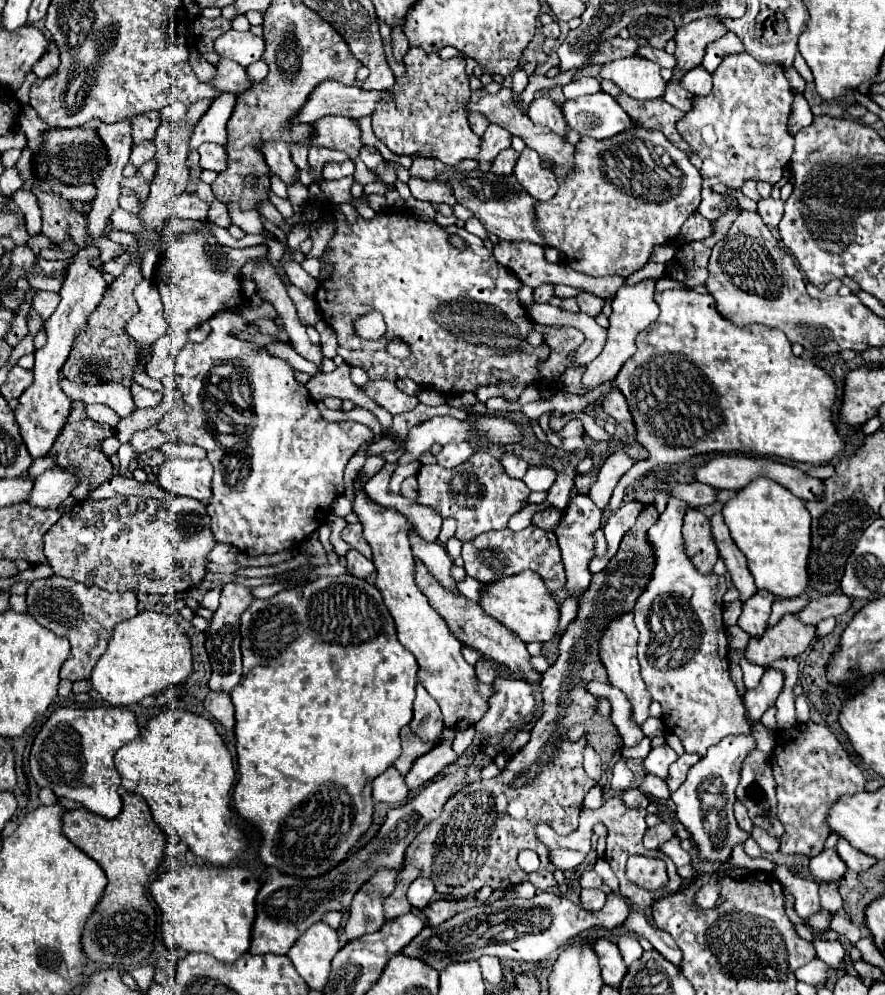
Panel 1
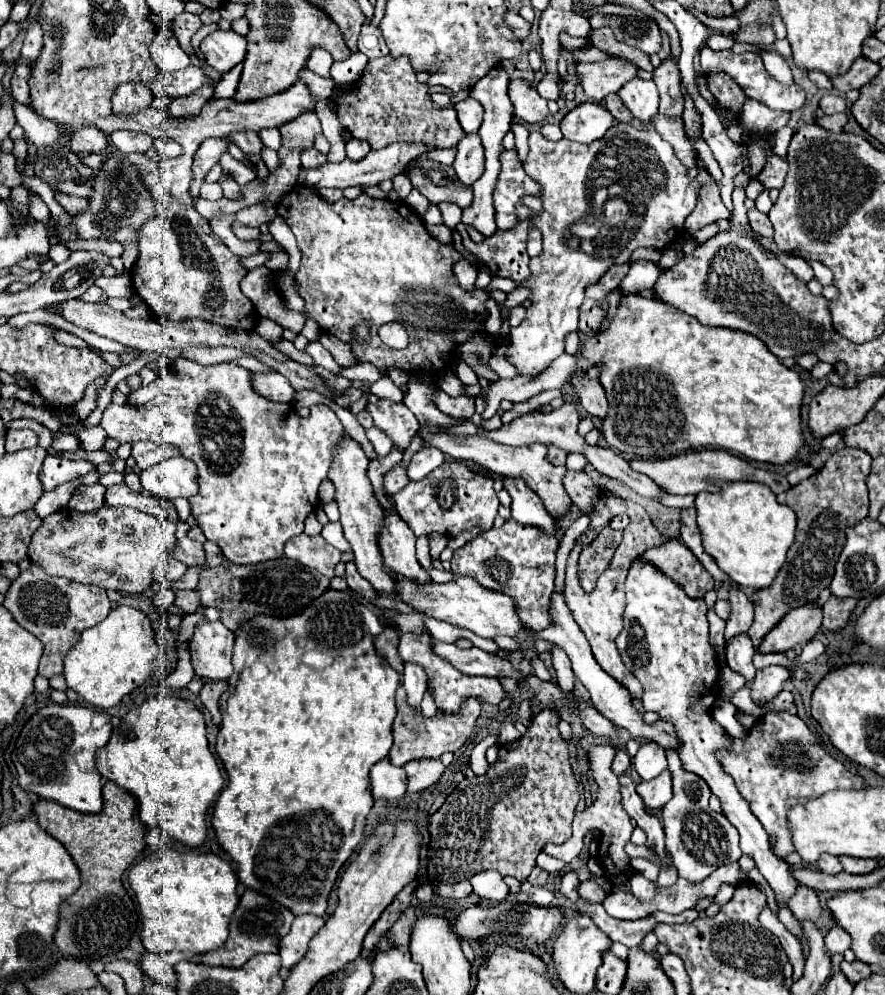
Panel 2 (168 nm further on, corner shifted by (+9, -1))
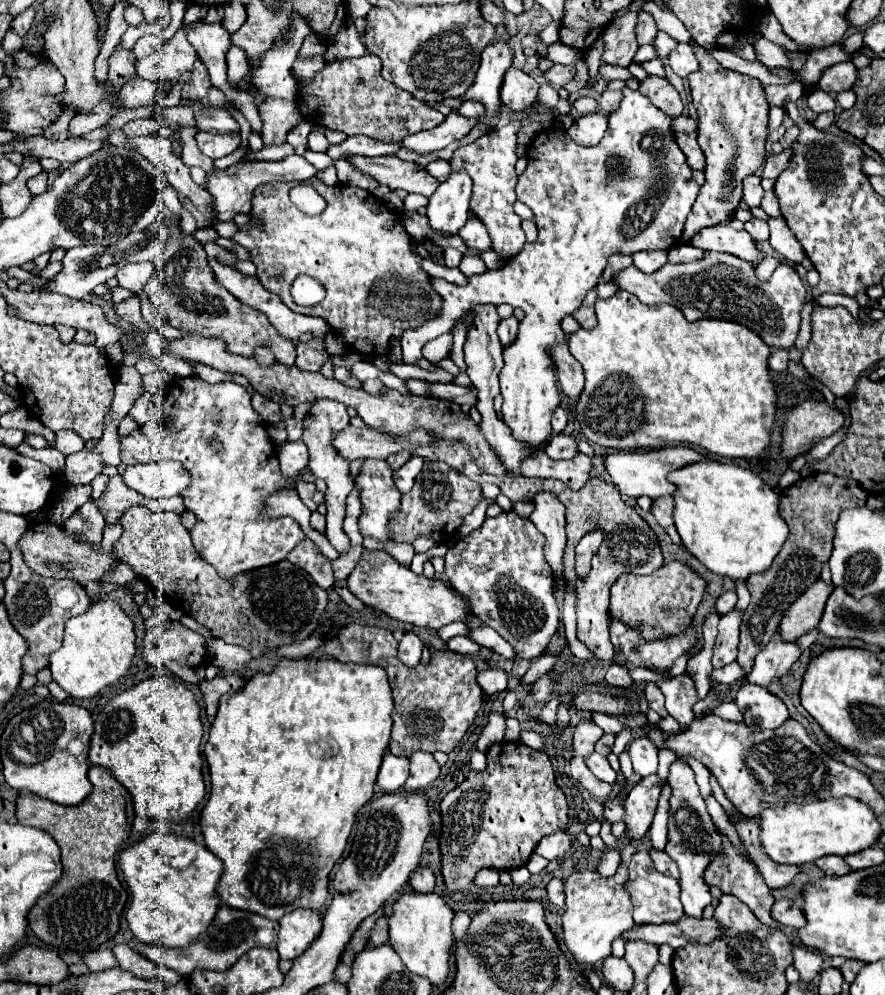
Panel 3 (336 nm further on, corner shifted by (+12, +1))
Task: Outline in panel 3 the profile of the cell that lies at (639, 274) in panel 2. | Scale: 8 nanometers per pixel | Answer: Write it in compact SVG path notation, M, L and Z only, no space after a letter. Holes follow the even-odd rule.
M638 251L632 255L632 259L640 271L652 273L654 269L660 269L662 265L668 263L668 253L666 251Z

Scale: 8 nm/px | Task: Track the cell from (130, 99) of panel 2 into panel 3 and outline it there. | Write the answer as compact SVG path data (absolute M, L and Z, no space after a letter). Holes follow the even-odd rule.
M116 45L114 53L108 59L110 63L110 71L108 71L108 81L114 87L122 87L126 81L130 81L134 77L134 63L136 63L136 55L132 53L132 49L122 49L120 45Z

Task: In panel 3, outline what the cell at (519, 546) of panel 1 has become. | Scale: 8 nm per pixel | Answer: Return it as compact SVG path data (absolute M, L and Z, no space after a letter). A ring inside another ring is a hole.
M504 511L494 519L486 519L480 529L472 531L466 539L458 541L452 549L448 549L444 571L448 583L460 595L468 597L472 605L472 615L484 625L496 629L498 635L514 647L518 657L530 661L544 653L560 625L560 609L554 599L554 577L550 573L550 565L544 559L542 547L544 535L532 525L530 519L524 519L514 511Z

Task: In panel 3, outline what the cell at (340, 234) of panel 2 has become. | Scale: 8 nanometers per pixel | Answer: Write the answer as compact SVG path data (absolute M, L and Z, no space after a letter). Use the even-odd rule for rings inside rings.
M316 177L308 179L306 183L312 185L326 199L326 209L320 215L312 217L302 213L288 197L288 183L266 183L254 189L250 225L238 225L238 231L230 239L250 251L250 261L258 267L258 281L268 291L276 293L294 313L322 317L336 331L336 335L340 335L356 351L362 351L366 355L386 355L388 339L400 337L404 329L418 327L426 319L436 317L442 299L432 289L428 273L420 269L420 257L412 253L412 237L406 233L398 213L388 211L382 201L360 187L342 183L326 187ZM300 273L316 277L326 287L326 297L322 303L314 307L300 307L292 301L290 285L292 279L296 279Z

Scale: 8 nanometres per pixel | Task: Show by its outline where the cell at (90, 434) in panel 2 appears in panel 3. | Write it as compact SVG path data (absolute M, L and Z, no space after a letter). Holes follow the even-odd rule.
M58 431L56 433L56 449L64 455L70 455L70 453L84 449L84 441L80 441L80 437L72 431Z

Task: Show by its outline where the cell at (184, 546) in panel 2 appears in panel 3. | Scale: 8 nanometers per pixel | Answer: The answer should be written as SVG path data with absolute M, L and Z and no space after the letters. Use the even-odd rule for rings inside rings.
M130 507L120 523L124 533L116 543L118 557L140 579L150 581L174 603L184 605L182 611L210 629L214 637L244 647L252 657L262 657L292 641L308 639L326 611L328 593L290 561L240 573L234 581L220 581L216 571L196 555L190 533L180 523L180 515Z

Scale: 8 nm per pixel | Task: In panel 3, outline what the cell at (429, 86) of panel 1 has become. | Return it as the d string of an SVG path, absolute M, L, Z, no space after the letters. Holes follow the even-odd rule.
M372 53L358 59L330 61L312 81L298 81L296 105L310 125L342 131L346 135L366 135L384 143L400 143L408 133L420 133L444 121L438 109L384 81L380 75L380 59Z

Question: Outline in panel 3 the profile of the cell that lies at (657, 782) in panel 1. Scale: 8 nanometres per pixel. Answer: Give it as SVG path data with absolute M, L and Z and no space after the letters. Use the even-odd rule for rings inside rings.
M604 734L595 745L595 752L607 757L610 754L610 748L613 748L615 735Z

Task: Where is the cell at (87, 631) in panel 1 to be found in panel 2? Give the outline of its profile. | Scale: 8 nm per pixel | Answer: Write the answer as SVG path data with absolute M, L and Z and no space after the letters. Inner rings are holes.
M31 565L29 571L21 571L21 575L13 581L5 595L5 603L15 621L31 631L41 643L45 645L41 663L39 663L39 675L53 677L63 673L63 659L67 657L67 651L75 647L79 641L79 635L95 627L99 621L103 621L111 611L111 601L107 597L107 591L97 585L81 585L69 579L55 579L49 577L41 567Z

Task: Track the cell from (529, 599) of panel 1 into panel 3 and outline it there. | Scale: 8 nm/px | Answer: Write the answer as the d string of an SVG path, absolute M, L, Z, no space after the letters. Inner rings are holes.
M364 551L354 571L348 575L348 591L356 595L366 607L384 613L386 617L410 623L416 627L440 629L452 621L464 621L470 615L470 603L462 595L456 595L452 587L438 579L426 579L412 573L384 551Z

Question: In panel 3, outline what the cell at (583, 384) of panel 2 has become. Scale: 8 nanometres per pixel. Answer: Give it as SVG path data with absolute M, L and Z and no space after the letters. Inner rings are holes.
M566 341L552 347L552 361L556 367L560 389L572 401L576 401L580 397L580 389L584 389L584 373L582 373L582 365L568 351Z

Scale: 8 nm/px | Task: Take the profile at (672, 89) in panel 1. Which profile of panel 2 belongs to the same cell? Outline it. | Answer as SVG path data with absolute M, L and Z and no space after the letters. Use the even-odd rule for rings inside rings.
M669 55L655 71L653 81L659 87L659 113L663 115L683 115L683 93L681 93L681 71L677 59Z

